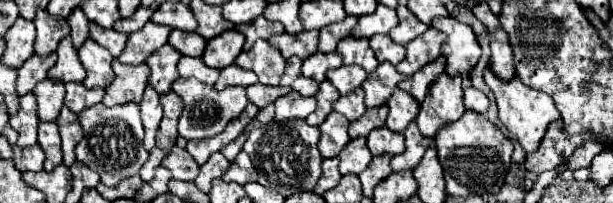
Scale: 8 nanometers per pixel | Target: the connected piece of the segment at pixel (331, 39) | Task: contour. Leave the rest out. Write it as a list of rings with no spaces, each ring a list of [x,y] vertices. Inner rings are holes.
[[[346,17],[340,23],[332,23],[332,25],[322,27],[320,29],[320,45],[318,45],[318,51],[320,53],[334,53],[338,41],[350,37],[352,27],[356,23],[358,23],[358,17]]]

